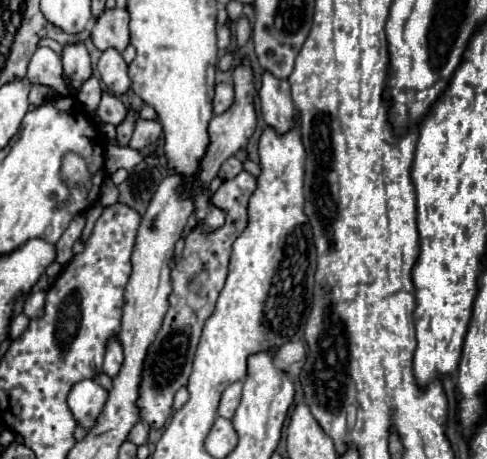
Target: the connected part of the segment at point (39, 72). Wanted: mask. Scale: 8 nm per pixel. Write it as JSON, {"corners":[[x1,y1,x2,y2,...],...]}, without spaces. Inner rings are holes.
{"corners":[[39,46,35,54,31,56,29,68,27,68,27,78,31,84,45,84,51,86,55,94,69,94,63,90,63,66,61,66,61,56,53,52,51,48]]}

